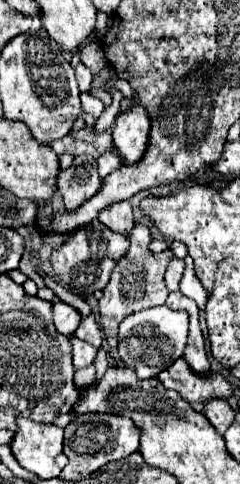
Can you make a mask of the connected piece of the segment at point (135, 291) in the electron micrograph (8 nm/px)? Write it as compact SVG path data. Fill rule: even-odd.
M135 224L135 228L129 234L129 242L131 242L129 254L117 262L117 266L111 274L111 280L103 290L103 298L99 300L99 324L105 332L105 338L111 348L117 348L117 330L119 330L119 324L123 322L123 318L127 318L133 312L165 304L165 298L169 294L169 290L165 288L165 282L163 282L163 274L165 274L169 260L173 258L173 252L163 250L161 254L151 254L147 250L147 244L151 240L153 240L151 228L145 224Z

